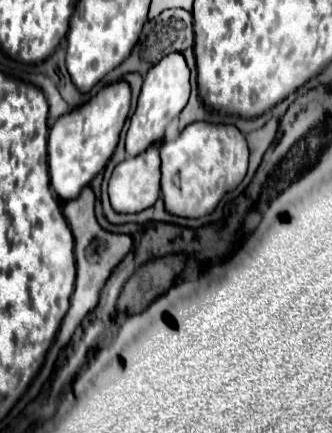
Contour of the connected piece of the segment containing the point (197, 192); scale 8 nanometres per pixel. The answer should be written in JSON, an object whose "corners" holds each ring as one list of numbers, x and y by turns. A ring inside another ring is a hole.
{"corners":[[190,123,174,141,162,141,162,197,166,211,180,217,202,217,214,211,226,191,236,189,248,169,248,145,234,125]]}

